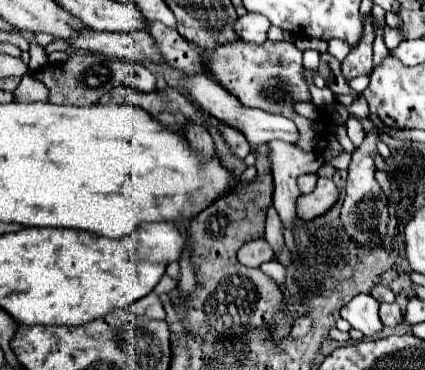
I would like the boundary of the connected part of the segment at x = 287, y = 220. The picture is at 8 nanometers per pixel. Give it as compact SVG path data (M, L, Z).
M272 141L272 175L274 175L274 207L286 229L296 227L296 199L300 189L296 185L298 175L316 173L324 163L322 155L316 151L300 151L292 143Z

